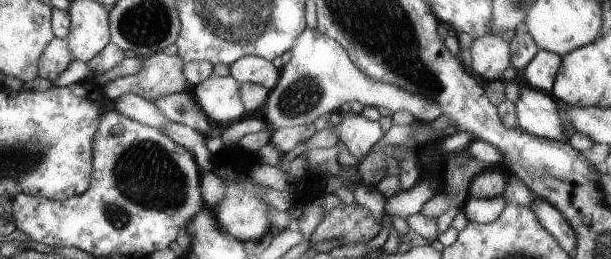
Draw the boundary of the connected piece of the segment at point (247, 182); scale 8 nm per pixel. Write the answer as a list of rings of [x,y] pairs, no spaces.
[[[228,146],[219,154],[211,157],[211,170],[218,170],[218,177],[224,187],[225,198],[216,210],[213,210],[220,229],[241,243],[246,241],[261,241],[272,229],[271,221],[267,217],[269,204],[264,200],[264,195],[269,187],[256,181],[252,176],[252,168],[260,167],[253,161],[253,153],[241,151],[238,147]]]

